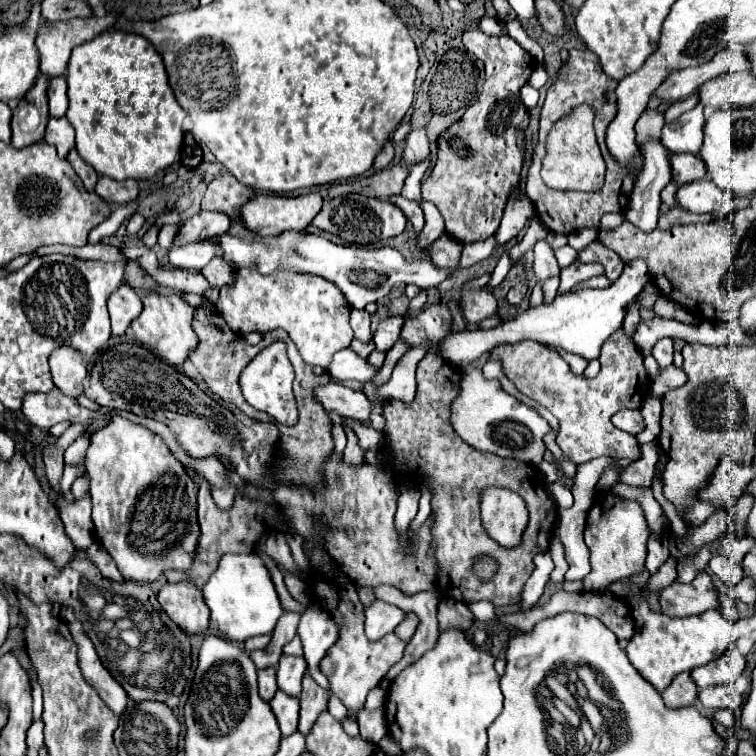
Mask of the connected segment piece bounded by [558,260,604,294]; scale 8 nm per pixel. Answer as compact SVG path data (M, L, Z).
M574 260L570 266L562 268L560 272L560 288L558 292L564 294L570 290L570 286L576 286L592 276L602 276L604 274L604 266L600 264L584 264L580 260Z

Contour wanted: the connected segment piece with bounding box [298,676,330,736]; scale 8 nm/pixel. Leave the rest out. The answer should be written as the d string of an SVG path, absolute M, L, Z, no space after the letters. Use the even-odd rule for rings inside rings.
M304 676L300 692L300 724L298 724L298 730L304 736L312 730L316 718L328 708L328 700L330 700L328 690L320 688L310 676Z

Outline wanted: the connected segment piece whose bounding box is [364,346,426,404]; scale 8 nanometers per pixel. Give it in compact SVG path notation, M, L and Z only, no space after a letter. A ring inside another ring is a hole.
M416 346L412 350L408 350L396 364L394 372L392 372L392 378L374 388L370 382L364 386L364 394L372 400L376 398L396 398L396 400L404 400L406 404L412 402L414 394L416 394L416 366L418 362L424 358L424 348L422 346Z

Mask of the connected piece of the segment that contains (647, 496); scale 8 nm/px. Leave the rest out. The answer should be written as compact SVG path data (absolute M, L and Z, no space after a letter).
M619 482L609 492L621 498L639 502L651 532L663 534L666 531L665 528L669 526L669 521L661 505L655 499L651 487L633 487Z

